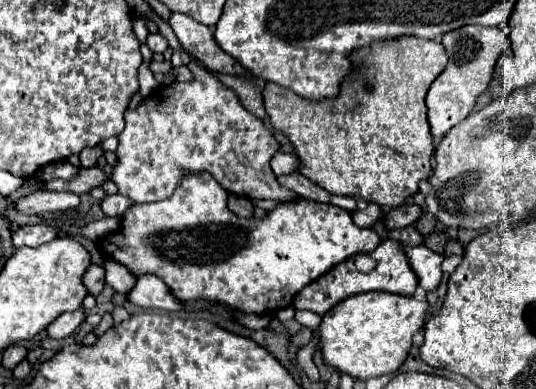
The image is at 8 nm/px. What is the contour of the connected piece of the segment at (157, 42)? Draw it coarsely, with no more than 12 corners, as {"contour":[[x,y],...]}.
{"contour":[[157,32],[147,36],[151,52],[165,52],[167,40]]}

